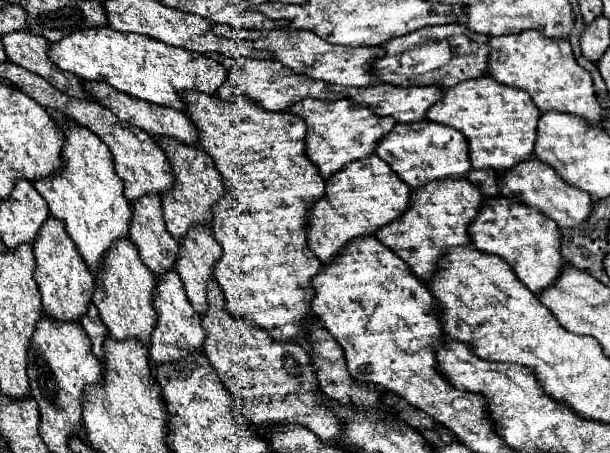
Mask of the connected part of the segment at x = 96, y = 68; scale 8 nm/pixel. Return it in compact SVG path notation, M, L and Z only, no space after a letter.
M108 25L74 31L66 35L66 39L62 37L62 41L48 47L48 57L54 65L76 73L84 81L104 81L122 93L156 105L174 107L178 111L184 111L184 103L180 99L182 91L216 91L226 79L226 69L210 57L166 45L146 35L122 33Z

